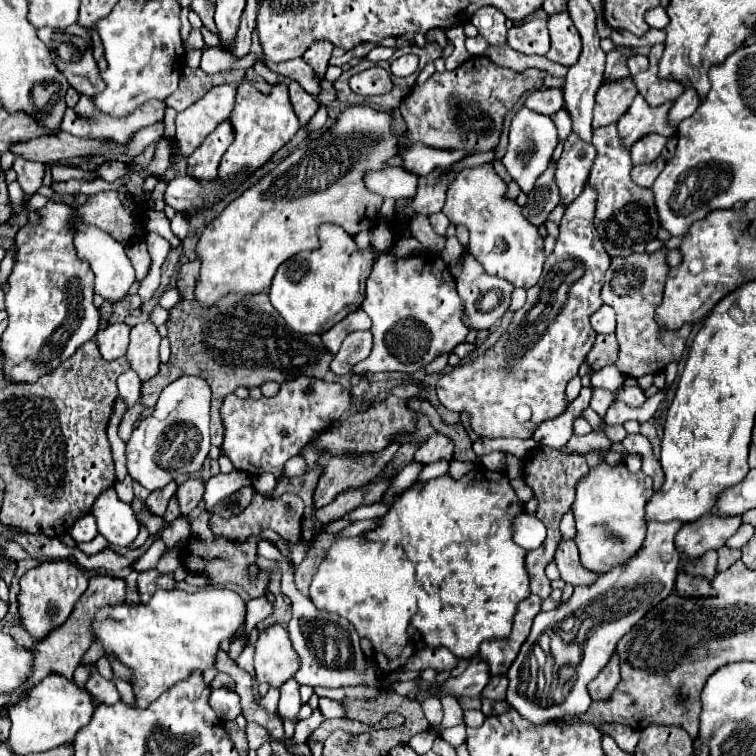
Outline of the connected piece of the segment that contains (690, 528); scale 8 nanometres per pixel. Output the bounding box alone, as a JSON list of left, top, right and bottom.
[674,516,740,558]

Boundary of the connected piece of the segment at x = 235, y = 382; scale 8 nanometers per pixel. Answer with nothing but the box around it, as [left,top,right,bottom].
[142,260,332,446]

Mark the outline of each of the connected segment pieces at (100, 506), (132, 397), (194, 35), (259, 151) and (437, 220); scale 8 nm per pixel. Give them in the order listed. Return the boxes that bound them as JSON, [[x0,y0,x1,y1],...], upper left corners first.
[[90,488,138,546],[118,370,140,406],[186,30,206,50],[216,84,300,202],[428,212,450,236]]

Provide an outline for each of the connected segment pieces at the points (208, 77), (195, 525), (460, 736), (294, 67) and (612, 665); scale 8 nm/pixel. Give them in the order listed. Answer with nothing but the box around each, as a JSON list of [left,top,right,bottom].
[[166,68,244,112],[192,512,214,540],[442,726,466,748],[264,58,320,94],[588,654,620,700]]

